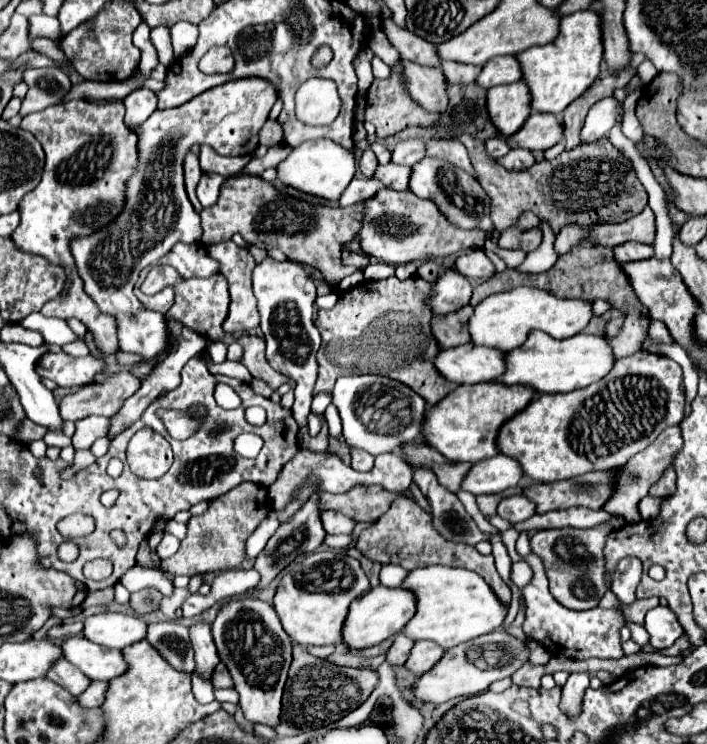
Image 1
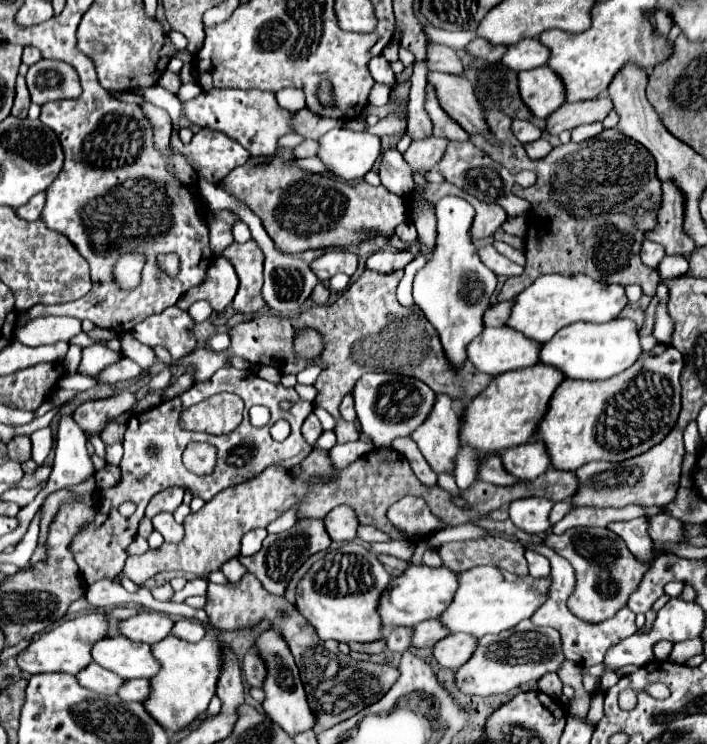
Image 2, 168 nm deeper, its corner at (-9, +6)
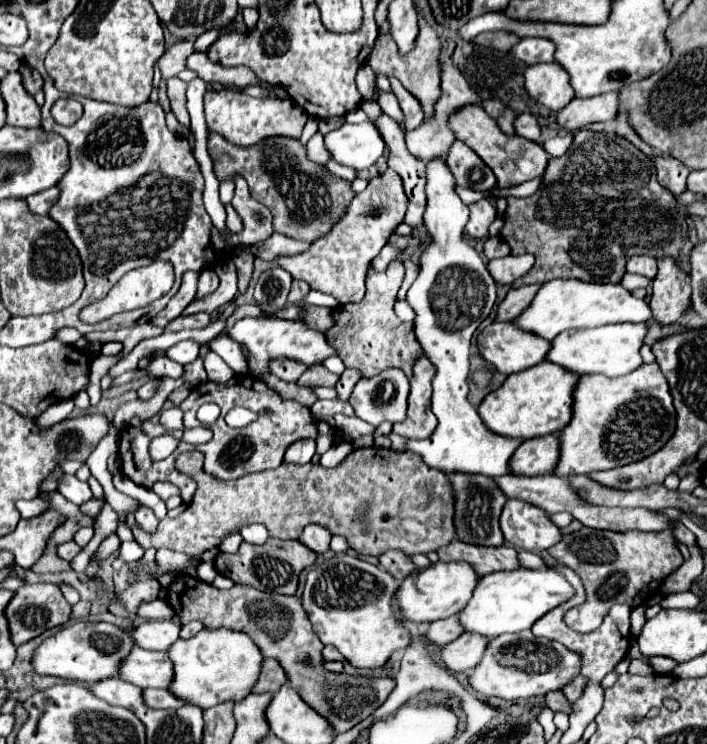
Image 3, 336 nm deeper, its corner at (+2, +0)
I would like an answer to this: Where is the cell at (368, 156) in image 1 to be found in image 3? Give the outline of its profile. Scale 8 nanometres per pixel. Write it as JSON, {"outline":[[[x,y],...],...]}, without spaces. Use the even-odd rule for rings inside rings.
{"outline":[[[386,169],[368,181],[368,187],[354,195],[342,219],[334,223],[334,227],[320,239],[312,241],[310,249],[300,255],[276,257],[272,263],[286,269],[294,279],[302,279],[310,285],[310,289],[328,293],[344,303],[358,303],[364,297],[364,279],[370,267],[370,261],[380,253],[380,249],[394,235],[396,227],[404,221],[408,207],[408,197],[402,187],[402,177]]]}

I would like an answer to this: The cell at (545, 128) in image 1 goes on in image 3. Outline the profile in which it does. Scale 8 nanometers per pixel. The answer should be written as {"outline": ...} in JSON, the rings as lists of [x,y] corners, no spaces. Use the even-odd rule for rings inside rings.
{"outline":[[[604,93],[588,99],[572,99],[560,113],[558,123],[568,129],[584,129],[588,123],[610,121],[618,115],[618,93]]]}

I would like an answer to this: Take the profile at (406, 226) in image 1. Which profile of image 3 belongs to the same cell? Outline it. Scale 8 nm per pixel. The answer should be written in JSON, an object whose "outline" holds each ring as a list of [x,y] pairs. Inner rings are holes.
{"outline":[[[482,199],[470,205],[470,219],[466,223],[466,235],[472,239],[486,239],[488,227],[496,219],[496,207],[492,199]]]}

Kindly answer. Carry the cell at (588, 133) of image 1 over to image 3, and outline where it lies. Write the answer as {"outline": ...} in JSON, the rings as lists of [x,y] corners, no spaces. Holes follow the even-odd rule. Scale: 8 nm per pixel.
{"outline":[[[568,133],[566,137],[552,137],[552,139],[544,141],[542,147],[544,147],[544,151],[548,151],[550,157],[560,157],[560,155],[564,155],[568,151],[572,139],[574,139],[572,133]]]}

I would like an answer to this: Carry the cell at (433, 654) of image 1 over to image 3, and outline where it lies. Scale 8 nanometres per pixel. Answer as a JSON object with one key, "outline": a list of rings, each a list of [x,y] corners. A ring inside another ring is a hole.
{"outline":[[[464,633],[442,649],[442,659],[446,667],[452,671],[472,671],[472,667],[480,665],[480,659],[488,643],[490,641],[484,635]]]}

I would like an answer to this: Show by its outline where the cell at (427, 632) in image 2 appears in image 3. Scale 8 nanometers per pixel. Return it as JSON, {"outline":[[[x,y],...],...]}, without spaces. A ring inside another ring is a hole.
{"outline":[[[452,615],[448,619],[442,621],[434,621],[426,633],[426,637],[436,643],[436,645],[448,645],[452,643],[456,637],[460,637],[464,633],[464,627],[460,627],[460,619],[458,615]]]}

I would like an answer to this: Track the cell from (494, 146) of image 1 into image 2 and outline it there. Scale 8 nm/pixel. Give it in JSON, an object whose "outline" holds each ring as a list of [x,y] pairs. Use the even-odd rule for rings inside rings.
{"outline":[[[513,121],[511,131],[521,143],[531,143],[531,141],[537,141],[541,137],[541,129],[531,125],[529,121]]]}

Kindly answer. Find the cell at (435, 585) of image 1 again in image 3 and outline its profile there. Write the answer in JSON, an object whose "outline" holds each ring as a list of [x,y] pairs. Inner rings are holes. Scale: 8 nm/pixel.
{"outline":[[[514,569],[514,571],[496,571],[484,575],[474,589],[474,595],[466,609],[460,613],[460,623],[466,631],[480,633],[488,639],[498,637],[502,633],[518,633],[530,629],[540,617],[558,607],[560,603],[574,597],[574,587],[566,581],[566,577],[552,569]]]}

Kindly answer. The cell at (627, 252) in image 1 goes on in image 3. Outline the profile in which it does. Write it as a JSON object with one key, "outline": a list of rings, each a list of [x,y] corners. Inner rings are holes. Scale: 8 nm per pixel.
{"outline":[[[648,255],[632,257],[632,259],[628,259],[628,263],[626,263],[626,271],[628,271],[628,273],[644,275],[644,277],[648,277],[648,279],[654,279],[654,275],[656,275],[656,259],[652,259],[652,257],[648,257]]]}

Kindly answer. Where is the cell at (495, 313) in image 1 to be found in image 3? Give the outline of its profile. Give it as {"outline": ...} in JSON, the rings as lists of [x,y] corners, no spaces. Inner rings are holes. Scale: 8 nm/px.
{"outline":[[[554,279],[540,287],[530,307],[514,319],[514,323],[526,331],[538,333],[540,337],[552,341],[558,333],[582,327],[602,327],[620,321],[648,321],[650,307],[644,299],[634,297],[628,289],[618,283],[588,283],[580,279]]]}

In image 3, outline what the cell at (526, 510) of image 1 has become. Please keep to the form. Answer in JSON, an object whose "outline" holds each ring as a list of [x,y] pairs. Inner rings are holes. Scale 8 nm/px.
{"outline":[[[510,499],[502,511],[500,527],[506,543],[526,551],[546,551],[560,543],[562,531],[550,521],[548,513],[532,503]]]}

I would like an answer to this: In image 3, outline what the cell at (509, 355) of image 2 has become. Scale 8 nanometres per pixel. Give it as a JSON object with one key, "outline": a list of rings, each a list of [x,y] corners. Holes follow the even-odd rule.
{"outline":[[[492,323],[478,335],[478,349],[480,349],[480,355],[496,371],[504,375],[512,375],[542,363],[544,355],[550,351],[550,341],[540,339],[540,335],[532,335],[528,331],[520,331],[520,327],[514,327],[514,323]]]}

